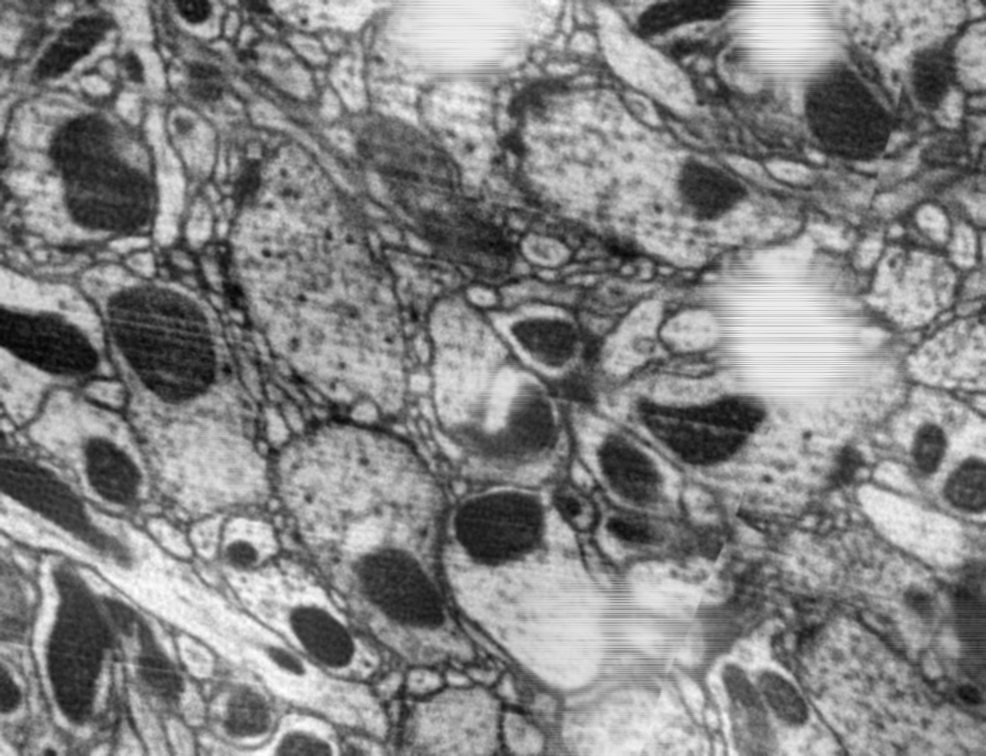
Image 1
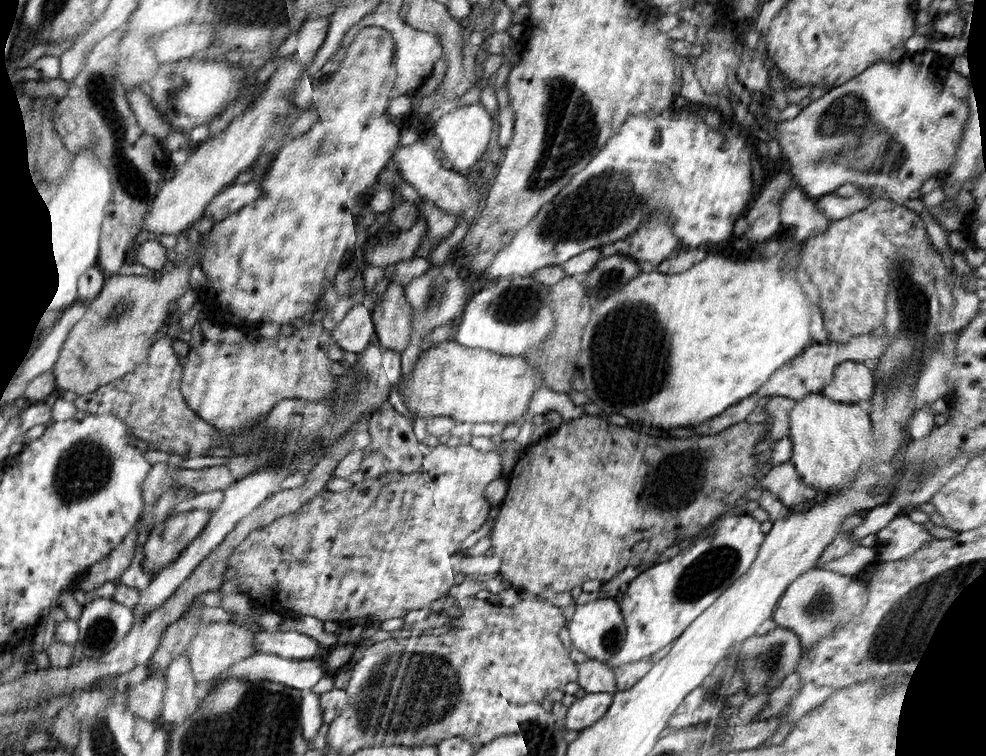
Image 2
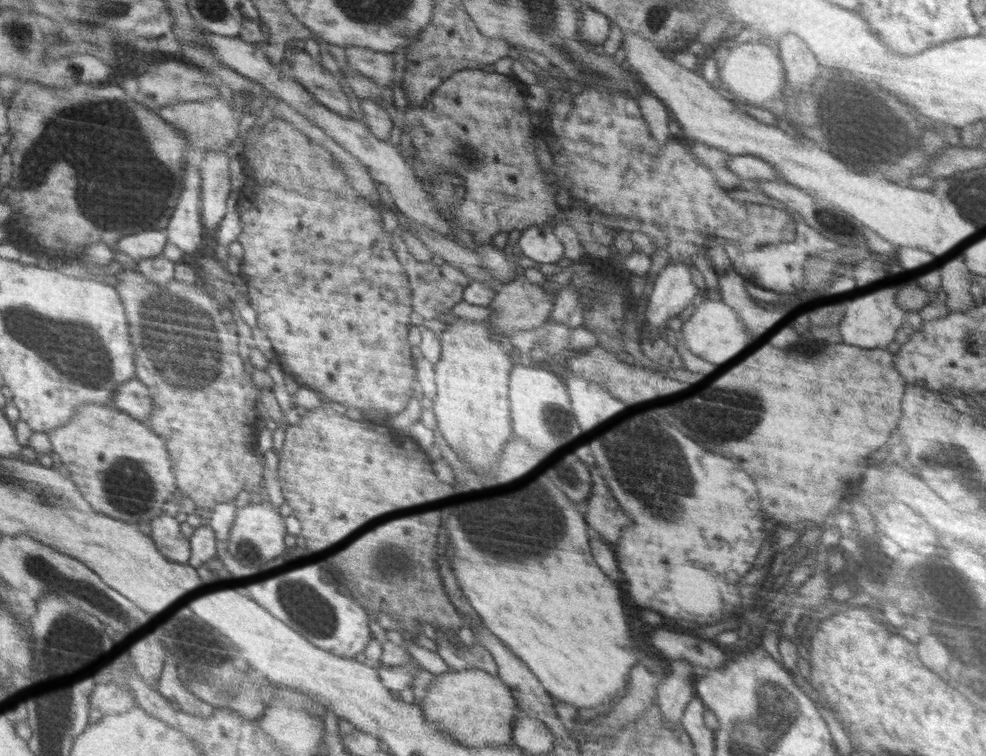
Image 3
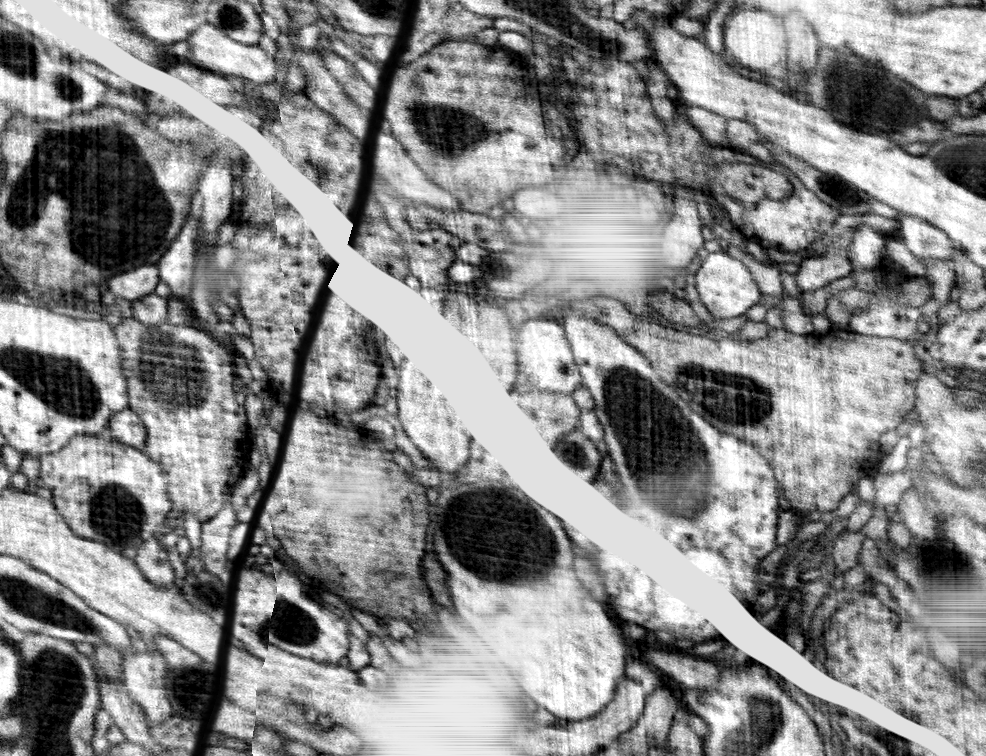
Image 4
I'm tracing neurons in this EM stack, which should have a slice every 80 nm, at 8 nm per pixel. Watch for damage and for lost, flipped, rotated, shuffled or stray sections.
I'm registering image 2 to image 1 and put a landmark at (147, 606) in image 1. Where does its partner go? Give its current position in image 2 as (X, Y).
(648, 746)

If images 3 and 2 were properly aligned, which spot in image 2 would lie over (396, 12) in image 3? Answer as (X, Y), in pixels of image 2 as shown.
(113, 443)

